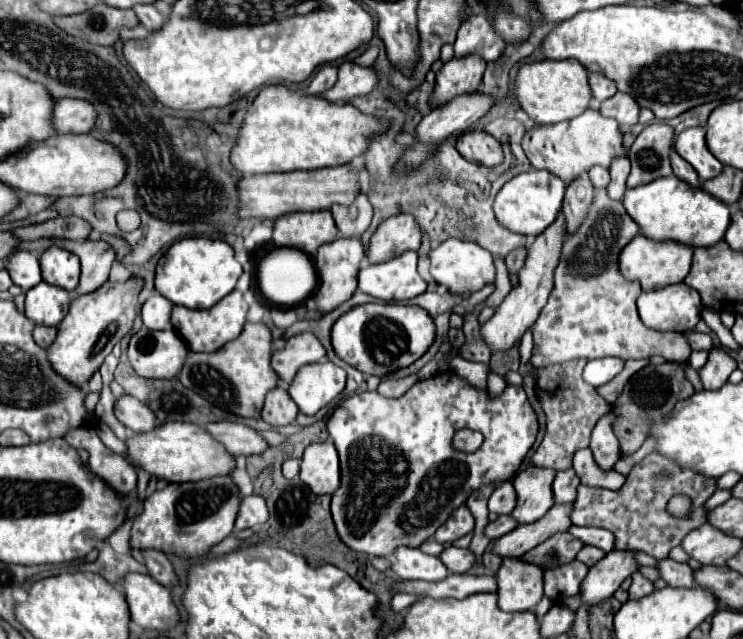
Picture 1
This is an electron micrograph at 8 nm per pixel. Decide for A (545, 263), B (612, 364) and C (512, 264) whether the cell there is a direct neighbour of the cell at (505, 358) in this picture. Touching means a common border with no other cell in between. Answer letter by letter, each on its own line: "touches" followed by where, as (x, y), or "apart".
A: touches (507, 349)
B: apart
C: apart

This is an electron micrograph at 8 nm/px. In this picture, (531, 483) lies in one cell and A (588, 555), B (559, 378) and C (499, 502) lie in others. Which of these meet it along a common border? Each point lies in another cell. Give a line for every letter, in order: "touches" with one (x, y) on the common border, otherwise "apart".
A: apart
B: touches (543, 466)
C: touches (516, 496)

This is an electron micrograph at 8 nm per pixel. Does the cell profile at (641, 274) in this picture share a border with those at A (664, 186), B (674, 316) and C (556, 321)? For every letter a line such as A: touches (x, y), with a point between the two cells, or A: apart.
A: touches (666, 240)
B: touches (662, 287)
C: touches (619, 269)

